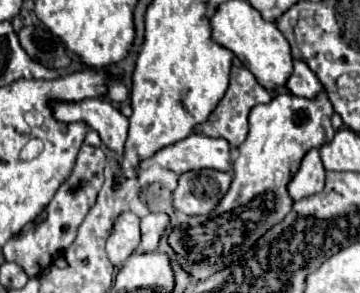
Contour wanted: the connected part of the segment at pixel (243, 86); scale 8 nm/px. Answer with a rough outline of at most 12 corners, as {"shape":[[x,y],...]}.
{"shape":[[234,65],[218,107],[194,133],[246,139],[250,109],[272,95],[246,67]]}

